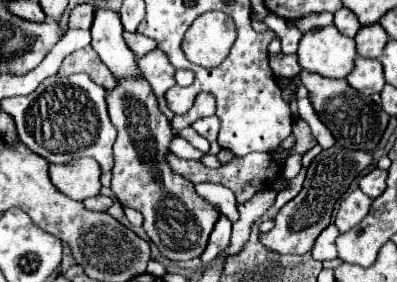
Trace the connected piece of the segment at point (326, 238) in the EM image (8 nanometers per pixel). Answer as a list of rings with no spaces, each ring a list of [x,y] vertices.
[[[331,223],[325,231],[321,231],[321,235],[317,237],[311,255],[317,261],[327,261],[327,259],[335,259],[337,257],[337,247],[335,247],[335,239],[337,239],[339,231],[337,227]]]

